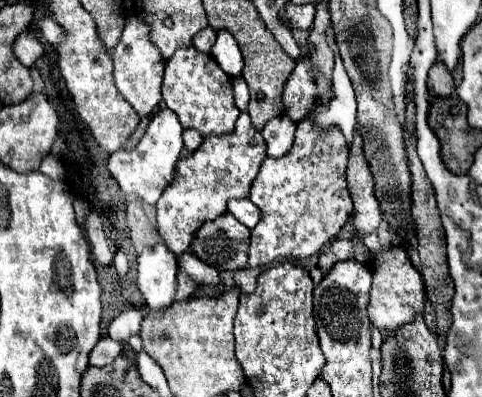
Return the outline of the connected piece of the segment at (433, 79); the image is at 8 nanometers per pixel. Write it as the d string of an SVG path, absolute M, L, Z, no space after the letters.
M435 62L429 70L429 80L427 80L429 92L433 96L451 96L455 90L455 82L451 72L445 68L443 62Z

